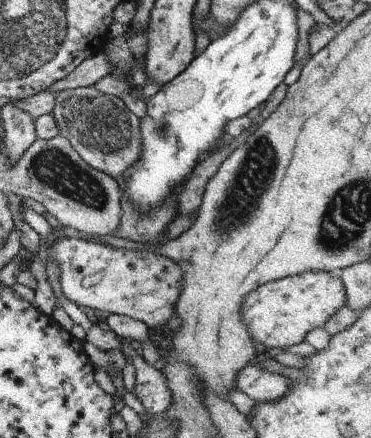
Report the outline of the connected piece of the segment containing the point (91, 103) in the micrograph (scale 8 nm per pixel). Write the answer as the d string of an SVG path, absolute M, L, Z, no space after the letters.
M94 86L64 89L57 93L52 116L60 135L74 147L84 162L115 178L127 173L142 154L140 120L118 96L102 94Z

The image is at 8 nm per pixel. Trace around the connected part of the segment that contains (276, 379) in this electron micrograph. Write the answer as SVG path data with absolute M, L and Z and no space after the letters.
M260 362L246 365L236 376L236 389L259 402L276 402L295 382L263 368Z

